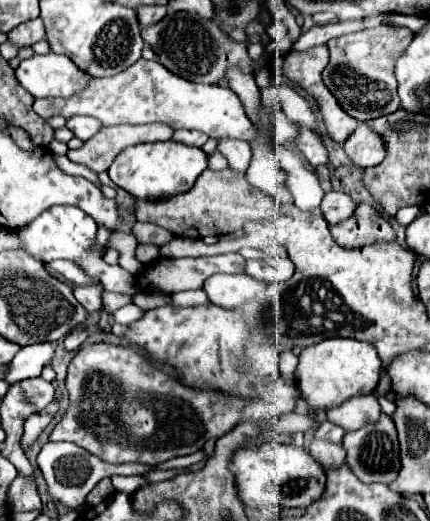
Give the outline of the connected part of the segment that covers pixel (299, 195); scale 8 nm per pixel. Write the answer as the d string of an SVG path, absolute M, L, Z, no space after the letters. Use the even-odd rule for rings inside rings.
M279 148L279 164L287 176L285 186L291 192L295 206L299 206L301 210L311 210L319 206L323 200L323 188L319 186L319 180L311 172L303 170L301 162L281 148Z

